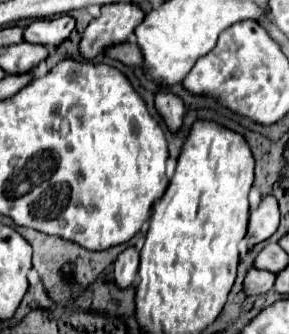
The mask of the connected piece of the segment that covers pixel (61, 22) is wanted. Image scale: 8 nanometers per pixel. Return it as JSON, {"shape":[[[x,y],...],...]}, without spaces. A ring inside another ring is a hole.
{"shape":[[[71,16],[33,20],[25,30],[25,40],[43,46],[57,46],[69,38],[75,28],[75,20]]]}

